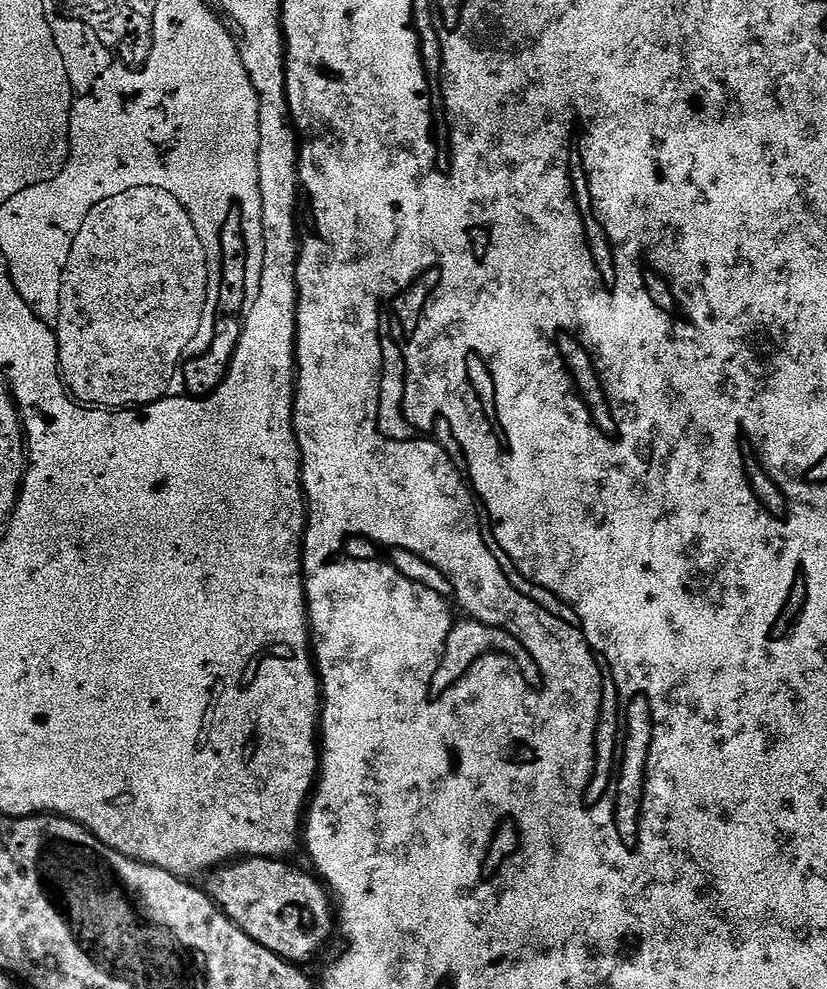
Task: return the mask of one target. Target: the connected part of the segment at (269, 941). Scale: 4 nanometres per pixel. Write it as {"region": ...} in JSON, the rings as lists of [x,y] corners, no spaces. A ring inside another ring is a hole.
{"region":[[[240,858],[207,873],[206,891],[212,901],[254,942],[284,960],[304,962],[334,932],[334,900],[311,871],[303,872],[284,858]]]}

